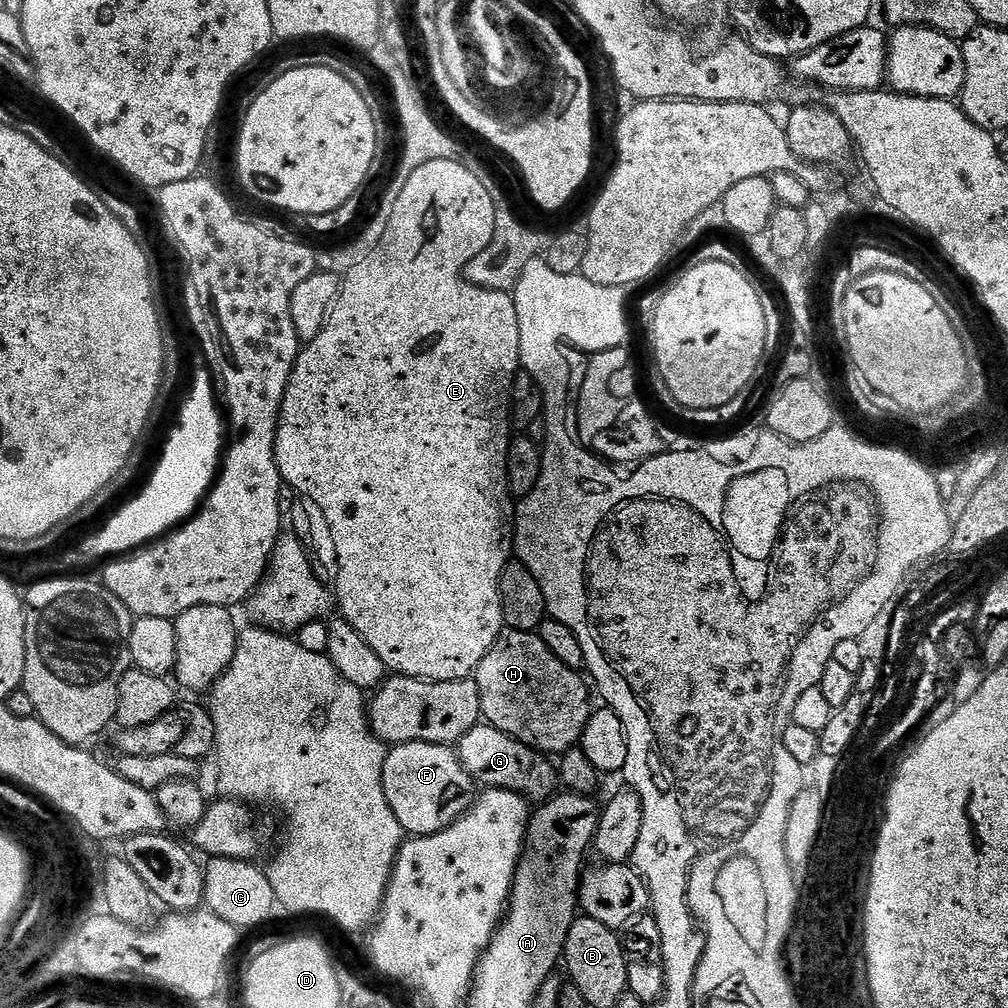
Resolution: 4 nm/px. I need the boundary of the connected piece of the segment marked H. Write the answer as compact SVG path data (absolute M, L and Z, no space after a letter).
M505 630L474 673L483 719L538 752L568 752L581 743L594 711L588 701L589 685L580 675L577 669L558 662L536 632Z

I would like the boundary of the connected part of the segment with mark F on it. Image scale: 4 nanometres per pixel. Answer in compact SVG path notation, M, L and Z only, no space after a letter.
M417 740L389 747L382 774L382 786L386 790L386 802L390 810L394 810L394 818L398 818L398 822L404 827L409 837L429 836L446 830L471 808L472 801L478 792L476 781L462 766L455 747Z

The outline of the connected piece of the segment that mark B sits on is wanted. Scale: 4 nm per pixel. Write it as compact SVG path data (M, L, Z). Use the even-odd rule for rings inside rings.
M582 914L572 923L564 943L562 964L568 967L569 981L573 987L582 990L589 1005L596 1006L603 1000L614 1002L628 991L629 961L622 955L621 937L615 929L603 926L597 919Z

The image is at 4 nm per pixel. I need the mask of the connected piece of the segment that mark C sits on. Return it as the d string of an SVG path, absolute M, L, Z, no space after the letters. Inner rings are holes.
M217 856L207 861L203 869L205 878L205 894L203 903L209 912L222 918L224 923L232 923L236 929L256 928L259 924L264 924L272 916L272 911L277 911L278 905L274 886L270 886L270 878L263 867L246 860L235 860L234 858L222 858Z

